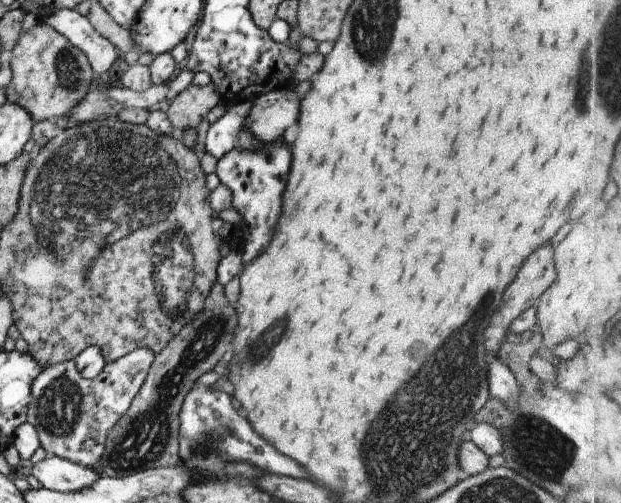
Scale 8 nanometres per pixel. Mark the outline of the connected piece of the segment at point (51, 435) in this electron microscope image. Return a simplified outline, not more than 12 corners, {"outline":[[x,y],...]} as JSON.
{"outline":[[154,351],[93,379],[73,360],[31,383],[25,422],[47,455],[97,469]]}

